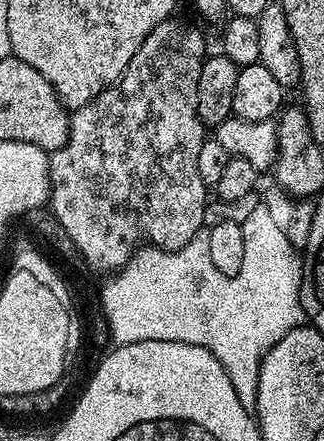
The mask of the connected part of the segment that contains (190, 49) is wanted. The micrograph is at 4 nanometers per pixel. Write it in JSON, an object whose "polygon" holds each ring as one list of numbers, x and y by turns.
{"polygon":[[173,16,162,20,146,40,134,52,134,60,126,68,126,72,114,85,106,88,94,100,90,100,82,108,71,111,68,119,68,139,62,148,51,151,48,159,48,188,50,191,51,217,56,218,58,224,62,224,68,233,80,242,81,249,88,253,88,258,96,263,96,266,117,266,127,264,137,249,139,238,145,238,145,243,151,244,166,251,177,250,200,233,200,225,204,222,204,209,208,206,209,187,202,184,202,175,198,172,198,151,202,148,206,137,206,128,198,116,198,76,202,76,202,64,206,57,204,51,204,34,196,26,183,22,179,16]]}

